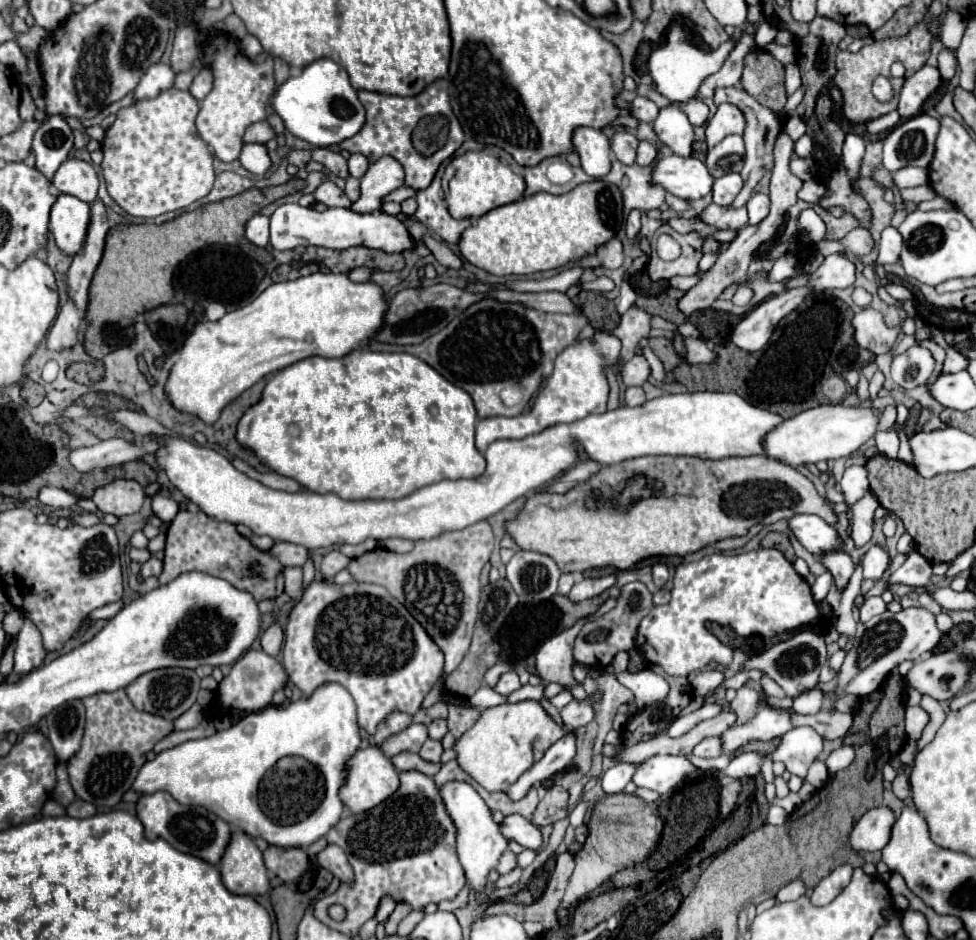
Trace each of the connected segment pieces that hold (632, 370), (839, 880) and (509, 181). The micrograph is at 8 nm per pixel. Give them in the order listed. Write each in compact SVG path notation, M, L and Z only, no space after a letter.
M642 353L634 355L626 365L624 365L624 371L622 371L622 379L628 387L632 385L644 385L648 379L650 379L650 365L646 361L646 357Z
M840 865L840 867L836 867L836 869L834 869L826 879L822 879L822 881L818 883L818 887L812 891L812 895L810 895L812 905L816 905L816 907L828 905L828 903L850 883L852 871L854 871L852 865Z
M468 151L460 157L454 157L442 177L442 191L446 197L448 213L456 219L482 217L500 205L514 203L522 199L524 189L526 185L520 175L516 175L508 165L500 163L496 157L486 155L482 151Z

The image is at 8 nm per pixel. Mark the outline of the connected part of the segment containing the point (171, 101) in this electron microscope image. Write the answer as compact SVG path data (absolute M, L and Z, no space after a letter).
M166 89L158 97L136 101L130 107L118 111L116 121L106 129L106 137L102 141L104 161L102 175L106 179L106 187L110 197L134 217L158 217L168 211L184 209L190 203L206 197L214 183L214 167L212 153L208 145L196 131L196 115L200 111L200 103L192 97L190 91Z

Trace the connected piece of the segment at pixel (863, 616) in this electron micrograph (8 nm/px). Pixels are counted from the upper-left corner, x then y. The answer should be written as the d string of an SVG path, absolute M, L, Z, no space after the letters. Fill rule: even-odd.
M866 597L862 609L860 609L860 621L868 621L874 615L880 615L886 611L886 603L882 601L882 597Z

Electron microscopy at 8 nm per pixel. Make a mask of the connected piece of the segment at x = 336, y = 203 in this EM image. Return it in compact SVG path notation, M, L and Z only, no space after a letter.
M324 181L316 191L314 191L314 199L318 203L324 203L326 207L350 207L352 201L346 197L346 193L336 187L332 181Z

